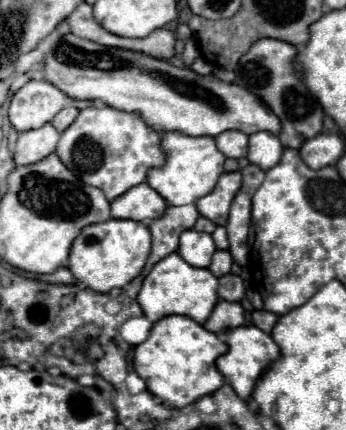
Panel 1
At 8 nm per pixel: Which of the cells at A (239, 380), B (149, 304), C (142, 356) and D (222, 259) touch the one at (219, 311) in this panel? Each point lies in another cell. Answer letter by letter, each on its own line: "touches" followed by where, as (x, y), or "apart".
A: touches (232, 327)
B: touches (211, 311)
C: touches (211, 331)
D: apart

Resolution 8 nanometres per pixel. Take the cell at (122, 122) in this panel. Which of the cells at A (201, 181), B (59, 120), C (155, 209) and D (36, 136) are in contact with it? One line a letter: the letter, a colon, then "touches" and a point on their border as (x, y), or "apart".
A: touches (163, 153)
B: touches (71, 122)
C: touches (127, 190)
D: touches (57, 142)

